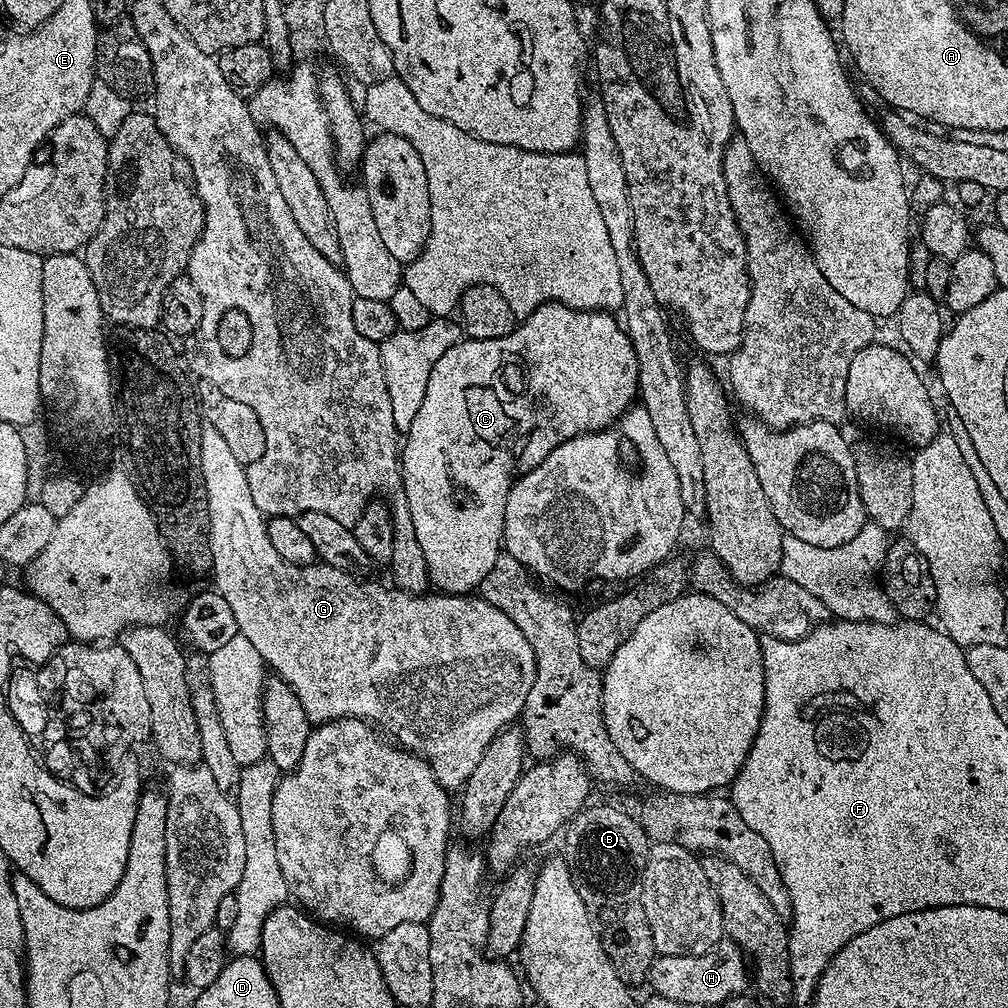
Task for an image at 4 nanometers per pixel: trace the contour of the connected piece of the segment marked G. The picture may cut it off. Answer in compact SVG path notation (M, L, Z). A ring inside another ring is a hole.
M204 426L200 429L200 465L202 478L208 495L208 509L210 510L210 546L212 547L212 570L210 579L213 580L215 591L230 602L230 610L234 610L234 622L239 635L250 638L254 650L266 662L274 660L280 668L281 677L288 681L292 689L299 694L302 706L306 710L309 721L327 722L329 720L343 720L345 718L372 718L375 712L385 712L388 716L401 716L408 724L413 724L420 732L425 732L430 739L436 740L437 762L439 773L445 781L450 780L457 786L468 783L470 774L474 774L474 766L482 758L482 754L492 744L493 738L505 728L515 725L521 719L526 698L530 698L530 690L536 681L536 655L525 638L522 630L518 630L515 619L493 604L477 602L472 604L473 597L465 594L453 596L451 594L417 594L405 592L402 588L384 584L371 584L368 580L359 580L343 567L323 562L309 562L307 564L291 564L278 554L274 542L268 537L268 526L263 512L254 506L252 491L248 488L248 473L245 465L230 454L230 446L222 434L218 434L215 426Z

